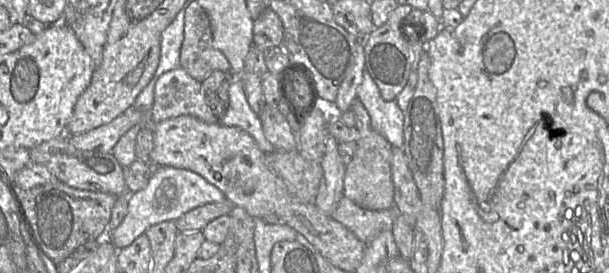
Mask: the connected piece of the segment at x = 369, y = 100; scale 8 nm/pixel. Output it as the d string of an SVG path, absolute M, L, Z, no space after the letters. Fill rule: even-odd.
M365 69L356 98L363 103L370 116L371 129L384 136L392 147L402 148L404 112L395 99L386 101L381 97L378 86Z

